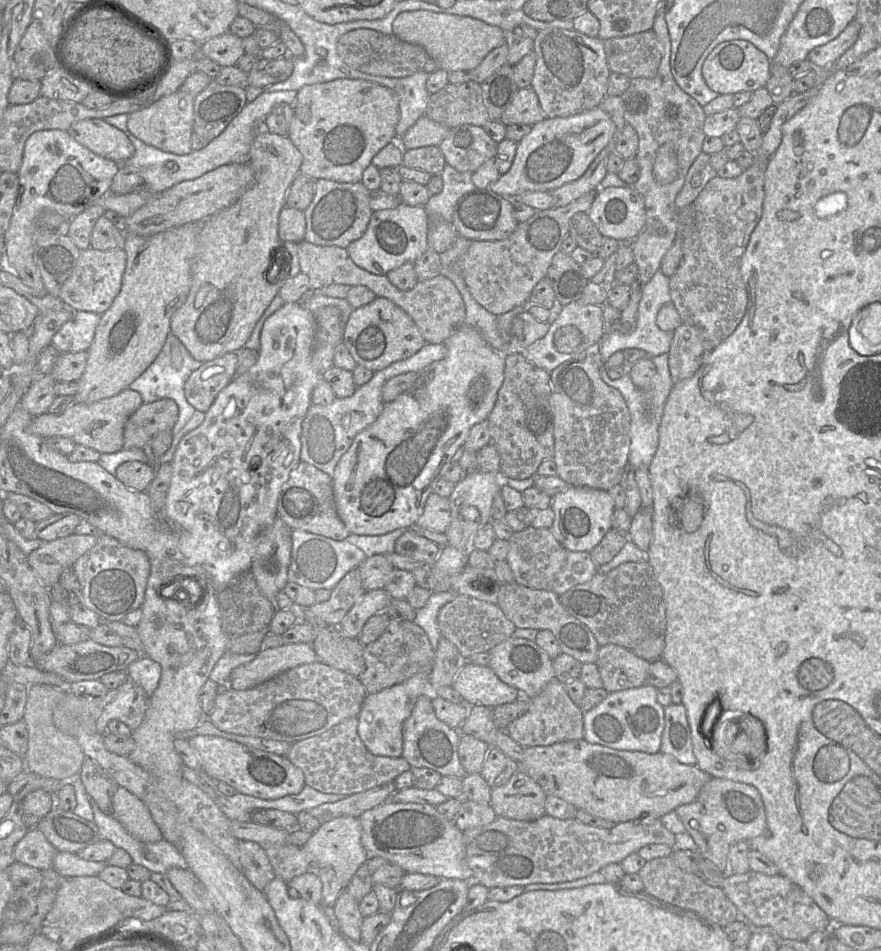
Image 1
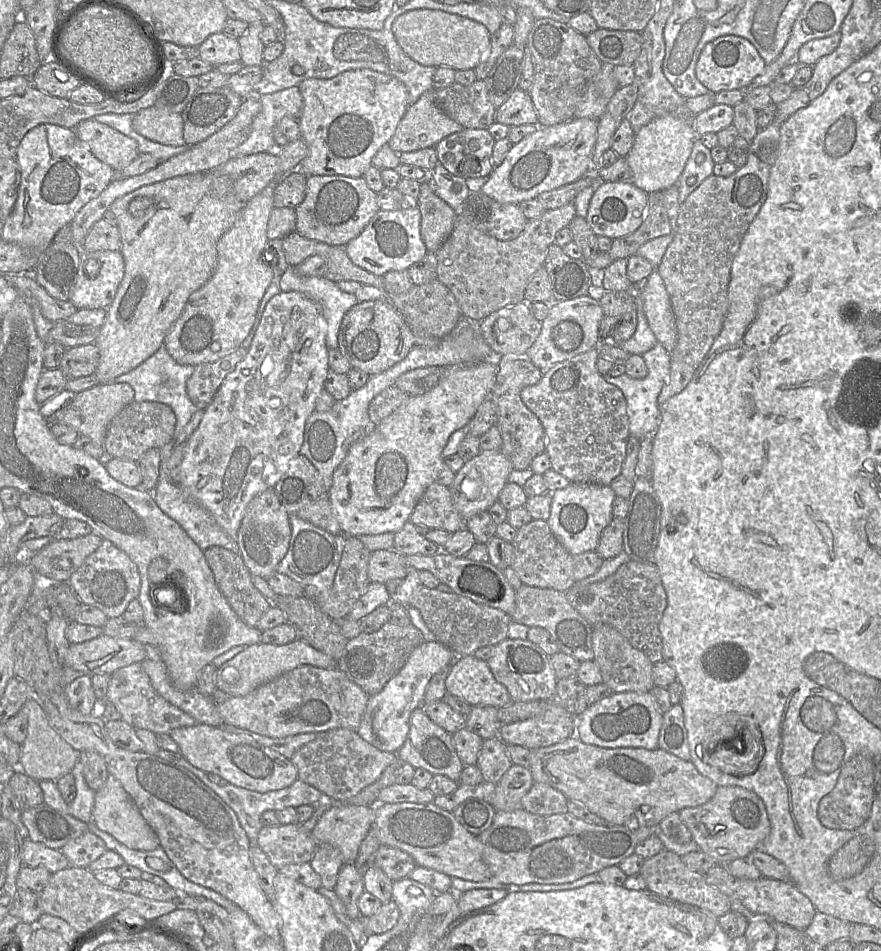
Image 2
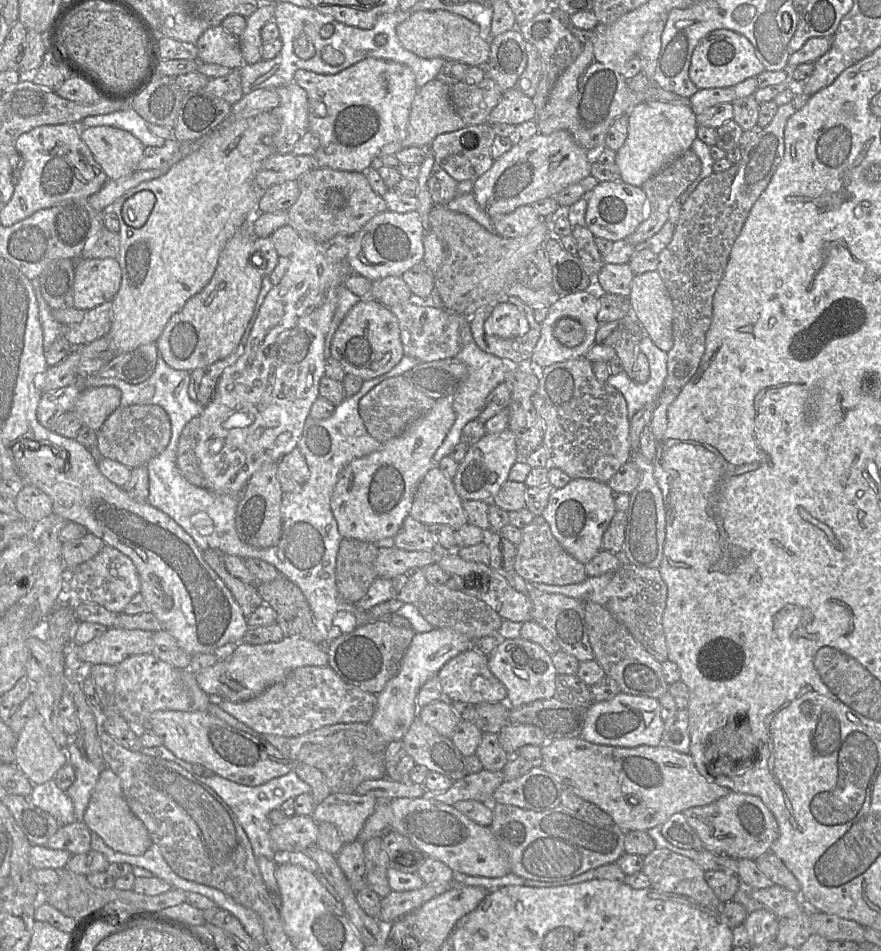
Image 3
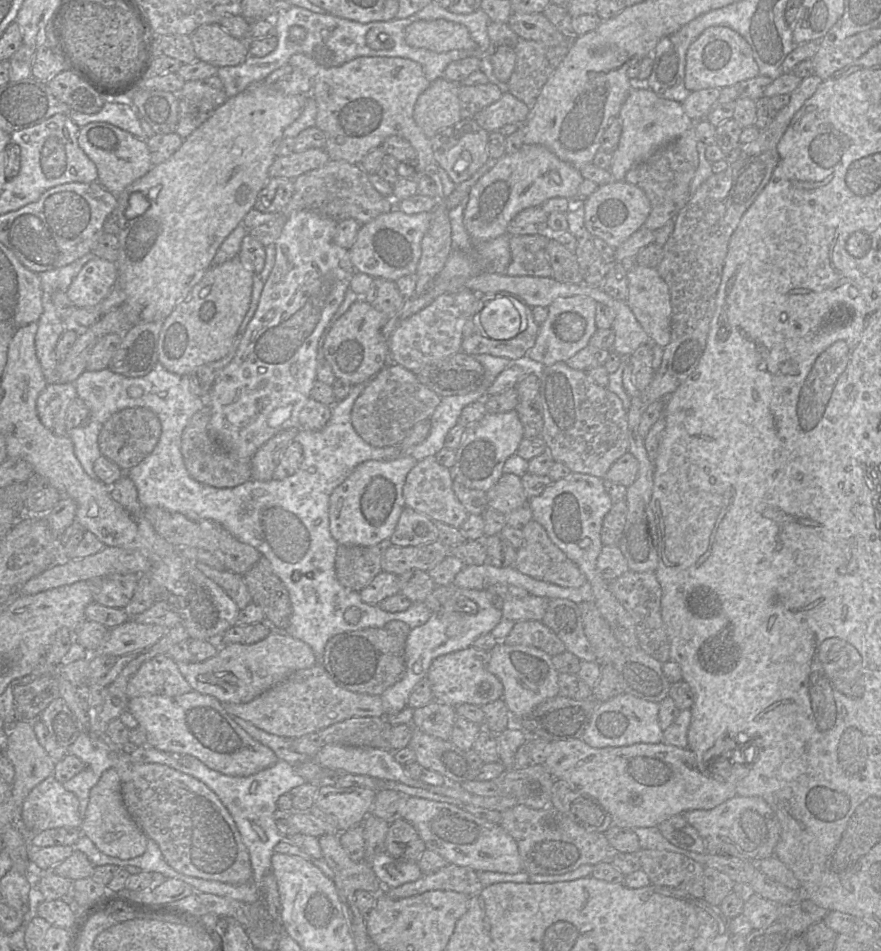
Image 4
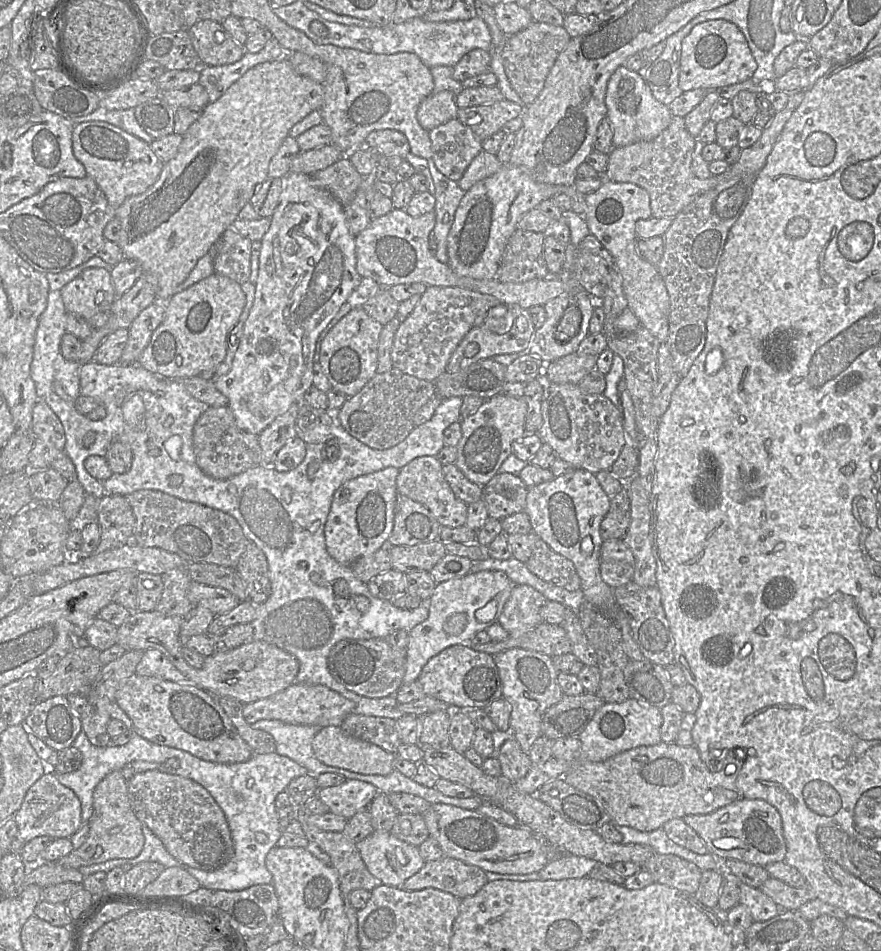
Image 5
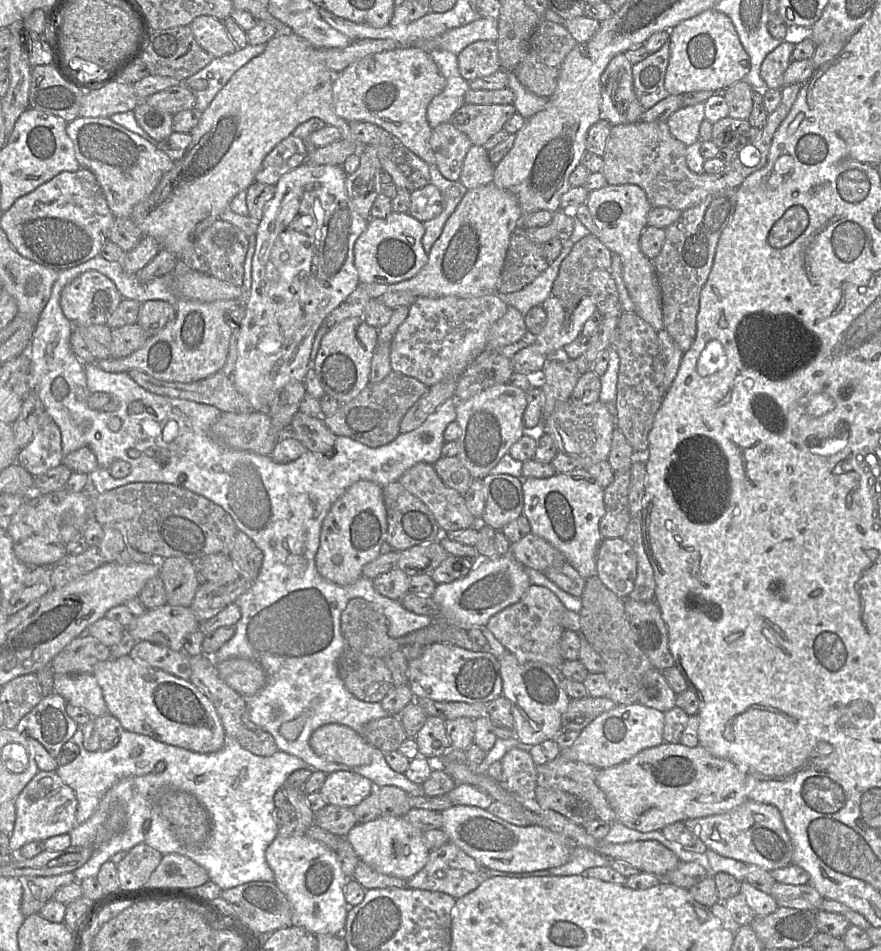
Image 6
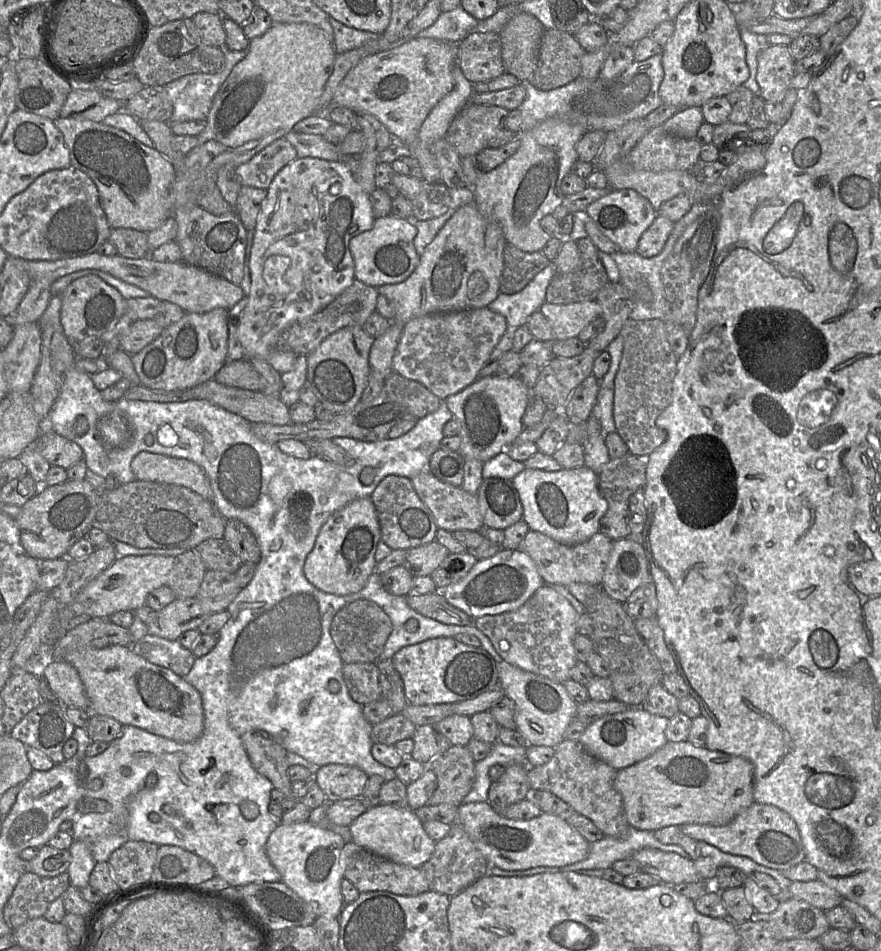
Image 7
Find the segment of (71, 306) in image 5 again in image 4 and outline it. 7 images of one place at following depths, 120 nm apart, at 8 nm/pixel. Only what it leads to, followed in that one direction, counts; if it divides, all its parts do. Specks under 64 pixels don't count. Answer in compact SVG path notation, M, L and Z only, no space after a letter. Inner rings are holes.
M96 258L84 265L66 293L78 308L94 308L108 296L117 283L117 264Z

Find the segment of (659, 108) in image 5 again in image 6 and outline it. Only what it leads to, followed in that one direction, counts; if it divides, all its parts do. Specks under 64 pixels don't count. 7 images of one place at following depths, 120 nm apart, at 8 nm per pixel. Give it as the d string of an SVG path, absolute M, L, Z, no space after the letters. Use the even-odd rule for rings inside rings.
M620 53L612 58L600 78L601 119L607 120L612 126L636 123L640 121L641 115L646 111L634 91L632 66L625 53Z

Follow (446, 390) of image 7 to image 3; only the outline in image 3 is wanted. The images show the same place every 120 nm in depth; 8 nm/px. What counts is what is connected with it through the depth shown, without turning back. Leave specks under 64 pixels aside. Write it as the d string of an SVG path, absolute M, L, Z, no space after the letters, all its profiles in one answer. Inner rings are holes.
M413 298L388 308L397 318L405 356L416 358L421 362L430 362L453 358L459 352L460 314L450 312L443 307L435 307L426 300L416 300Z

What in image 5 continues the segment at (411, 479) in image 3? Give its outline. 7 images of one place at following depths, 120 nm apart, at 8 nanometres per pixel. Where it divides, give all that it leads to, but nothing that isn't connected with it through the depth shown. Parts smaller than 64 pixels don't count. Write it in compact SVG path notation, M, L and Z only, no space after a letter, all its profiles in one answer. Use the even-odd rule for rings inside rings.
M387 467L380 471L351 479L335 491L324 527L326 549L335 561L342 565L351 565L360 557L370 555L379 550L384 542L389 539L394 525L397 496L396 478L398 474L398 468Z

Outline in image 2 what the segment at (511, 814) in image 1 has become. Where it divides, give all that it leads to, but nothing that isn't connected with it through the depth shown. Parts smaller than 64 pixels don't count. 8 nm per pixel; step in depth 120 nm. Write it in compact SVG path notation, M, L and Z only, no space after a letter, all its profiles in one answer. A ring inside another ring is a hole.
M512 764L496 784L491 805L496 811L512 811L520 808L522 798L533 783L534 779L529 768Z

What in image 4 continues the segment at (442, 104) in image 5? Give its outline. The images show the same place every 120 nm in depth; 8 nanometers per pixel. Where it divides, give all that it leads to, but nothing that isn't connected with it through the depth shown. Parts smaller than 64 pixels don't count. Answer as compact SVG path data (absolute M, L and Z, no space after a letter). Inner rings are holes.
M438 78L417 98L413 118L428 138L462 119L458 97L460 84Z

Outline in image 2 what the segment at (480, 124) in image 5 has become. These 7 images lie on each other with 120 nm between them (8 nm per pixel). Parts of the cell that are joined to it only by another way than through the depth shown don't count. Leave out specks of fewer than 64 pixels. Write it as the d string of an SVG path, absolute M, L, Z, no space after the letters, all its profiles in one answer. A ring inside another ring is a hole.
M517 88L495 111L495 121L501 124L519 126L538 125L538 117L528 91Z

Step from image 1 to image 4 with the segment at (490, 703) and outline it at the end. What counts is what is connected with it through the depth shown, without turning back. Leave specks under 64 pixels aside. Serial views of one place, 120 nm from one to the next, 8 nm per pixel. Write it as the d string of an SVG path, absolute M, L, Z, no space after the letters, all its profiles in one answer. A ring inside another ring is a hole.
M470 646L466 649L437 657L431 663L426 678L430 683L435 701L456 707L460 704L483 706L503 698L503 685L492 674L487 664L489 651Z

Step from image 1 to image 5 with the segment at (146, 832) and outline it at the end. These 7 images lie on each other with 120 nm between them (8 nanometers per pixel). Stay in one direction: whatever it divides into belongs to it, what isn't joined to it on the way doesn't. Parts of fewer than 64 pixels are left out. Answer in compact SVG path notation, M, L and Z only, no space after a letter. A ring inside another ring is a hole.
M121 770L108 774L93 793L93 814L89 821L89 832L82 846L73 850L56 863L79 870L83 866L103 863L112 859L132 859L137 857L144 846L142 823L136 817Z

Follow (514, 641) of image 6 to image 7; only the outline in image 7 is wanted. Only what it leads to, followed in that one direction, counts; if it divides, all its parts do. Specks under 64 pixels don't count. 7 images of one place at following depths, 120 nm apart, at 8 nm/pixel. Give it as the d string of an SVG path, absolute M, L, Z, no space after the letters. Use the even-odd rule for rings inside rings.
M544 584L517 610L481 616L474 619L473 624L490 639L497 653L507 663L563 684L570 679L570 670L577 663L574 638L578 634L577 618L579 615L565 597L552 586Z

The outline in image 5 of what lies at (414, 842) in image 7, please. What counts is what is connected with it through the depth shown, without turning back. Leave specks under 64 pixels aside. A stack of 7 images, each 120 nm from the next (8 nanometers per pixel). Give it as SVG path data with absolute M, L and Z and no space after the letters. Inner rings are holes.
M375 831L356 847L369 870L382 884L401 886L423 866L419 848L396 838L390 832Z

